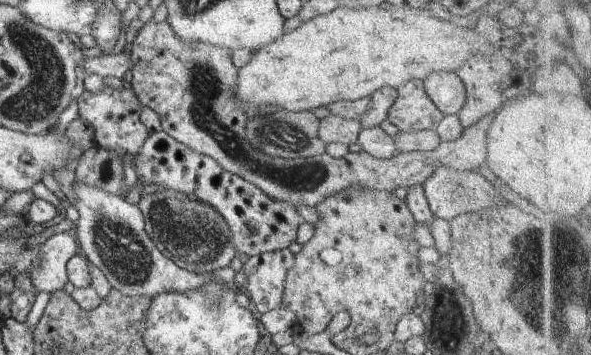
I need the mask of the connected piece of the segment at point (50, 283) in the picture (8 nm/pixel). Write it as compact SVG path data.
M73 231L63 232L49 238L41 246L41 265L31 270L31 283L48 293L62 290L68 283L68 260L78 251L77 238Z

